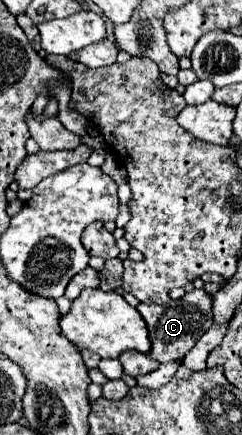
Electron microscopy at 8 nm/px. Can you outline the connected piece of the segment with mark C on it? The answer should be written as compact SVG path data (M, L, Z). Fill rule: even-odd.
M204 289L188 291L182 299L168 301L164 305L144 305L144 303L140 303L136 309L140 311L140 315L146 321L146 327L150 331L150 341L152 341L150 357L156 359L158 363L182 361L184 355L196 345L196 341L212 327L210 303L212 303L212 297Z

